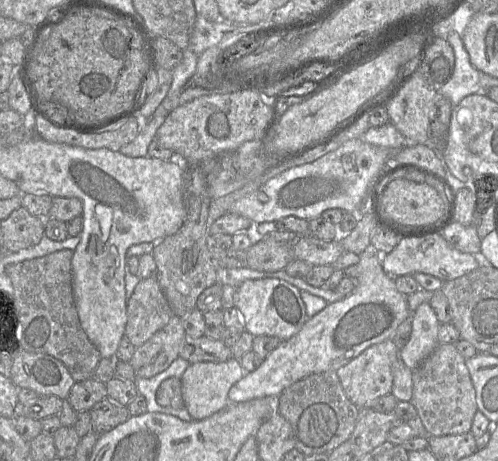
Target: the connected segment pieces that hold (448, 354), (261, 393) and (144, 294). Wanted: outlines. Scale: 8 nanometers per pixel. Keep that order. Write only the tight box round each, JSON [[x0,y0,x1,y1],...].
[[411,344,478,436],[228,245,411,403],[124,277,172,347]]

